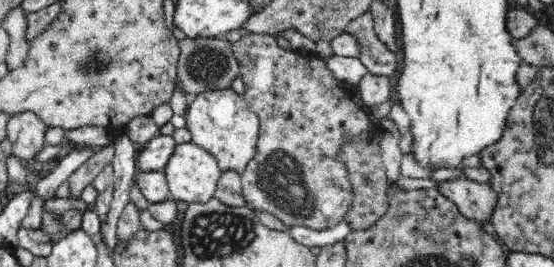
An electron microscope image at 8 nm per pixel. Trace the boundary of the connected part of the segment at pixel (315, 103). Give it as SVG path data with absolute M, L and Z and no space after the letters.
M246 35L230 44L244 83L242 96L260 121L253 159L240 173L244 198L254 210L271 213L287 225L327 229L344 221L355 197L340 153L345 144L369 139L373 124L368 110L353 102L345 83L333 75L317 54L302 55L283 50L277 45L276 38L269 35Z

